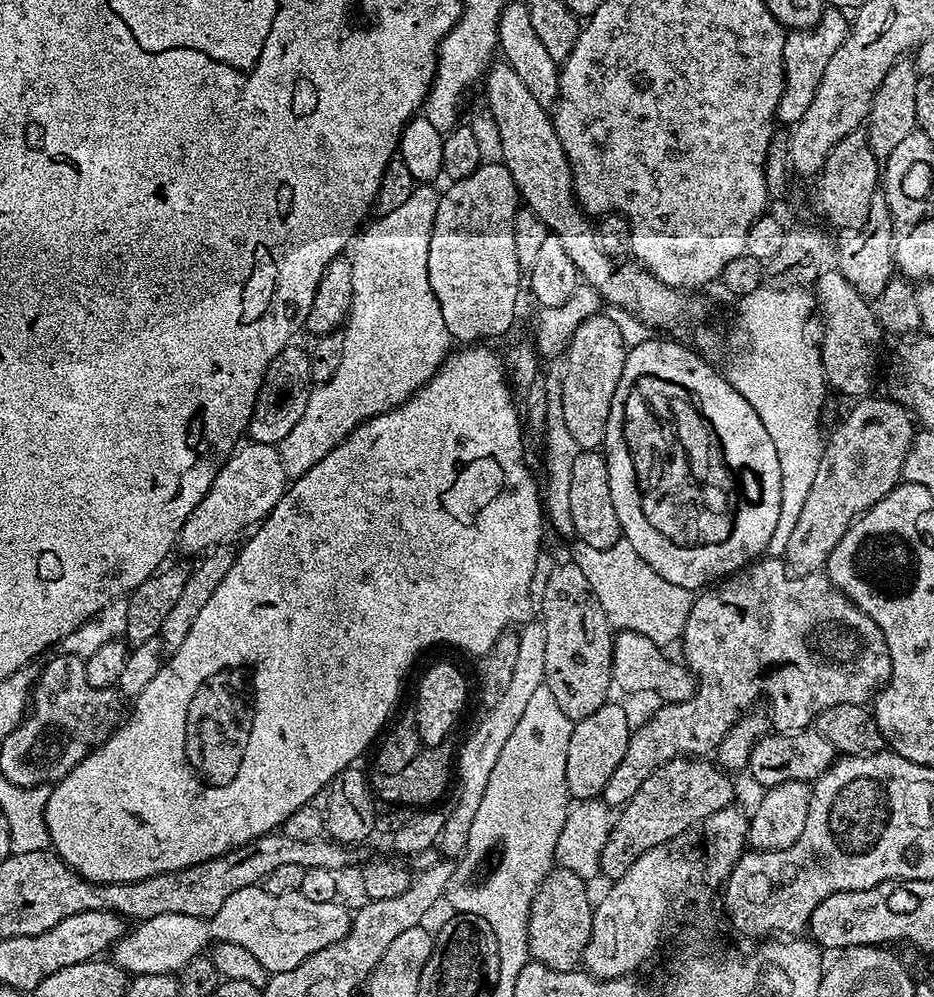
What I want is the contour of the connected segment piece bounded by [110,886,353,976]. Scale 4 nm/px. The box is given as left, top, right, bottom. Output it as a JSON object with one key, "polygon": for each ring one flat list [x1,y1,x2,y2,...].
{"polygon":[[253,886,234,890,234,894,230,894,230,898,226,898,226,902,222,902,220,909,207,918,190,914,158,914,149,920,139,921,134,926,137,928,129,927,122,939,112,945,110,959,113,964,117,964,119,968,129,974,138,976,147,972,176,974,179,973,182,966,186,966,186,962,201,955,213,942,224,941,237,943,250,950,250,953,258,958,269,974,285,972,294,970,294,966,298,966,306,958,310,958,310,954,344,939,352,928,352,918,353,913,347,912,336,900,314,902,311,898,306,898,300,891,270,893,262,886]]}

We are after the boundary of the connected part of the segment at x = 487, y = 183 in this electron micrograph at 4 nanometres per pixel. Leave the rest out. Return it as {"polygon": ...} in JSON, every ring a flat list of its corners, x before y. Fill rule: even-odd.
{"polygon":[[503,162,481,163,479,168,461,180,453,180,449,188,439,193,438,210,434,214,434,230,430,238,430,256,428,273,430,274,430,290,434,290,434,298,438,298,438,306,442,306,442,318,446,322,446,330,456,342,488,342,491,336,500,336,516,320,516,303,520,300,520,284,522,288,522,269,514,251,514,218,518,207,518,193,514,186,514,178,510,178,510,170]]}

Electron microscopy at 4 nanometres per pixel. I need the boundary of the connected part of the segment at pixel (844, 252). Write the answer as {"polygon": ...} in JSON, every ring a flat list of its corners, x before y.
{"polygon":[[877,188,870,198,869,211,866,217,858,224,858,226,846,227,839,229,836,241,836,253,834,262,836,269,845,276,846,281,851,286,857,288,858,294,865,298,875,298,882,294,882,290,886,290,886,282,890,282,890,278,894,275,894,235,892,230,896,228,892,219,892,214,887,204,887,196,883,189]]}

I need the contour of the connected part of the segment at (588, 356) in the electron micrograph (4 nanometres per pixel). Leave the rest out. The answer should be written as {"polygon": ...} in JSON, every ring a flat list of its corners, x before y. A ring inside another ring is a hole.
{"polygon":[[606,314,587,316,568,342,563,357,563,416,571,436,582,450,596,450,604,443,610,402,614,398,614,390,618,390,618,378,622,378,622,366,626,366,627,357,628,348,622,342,622,334]]}

